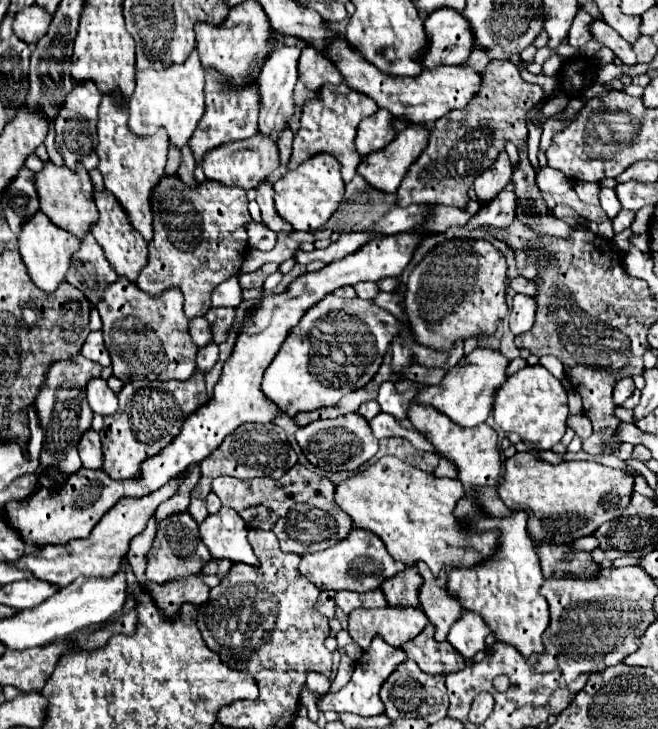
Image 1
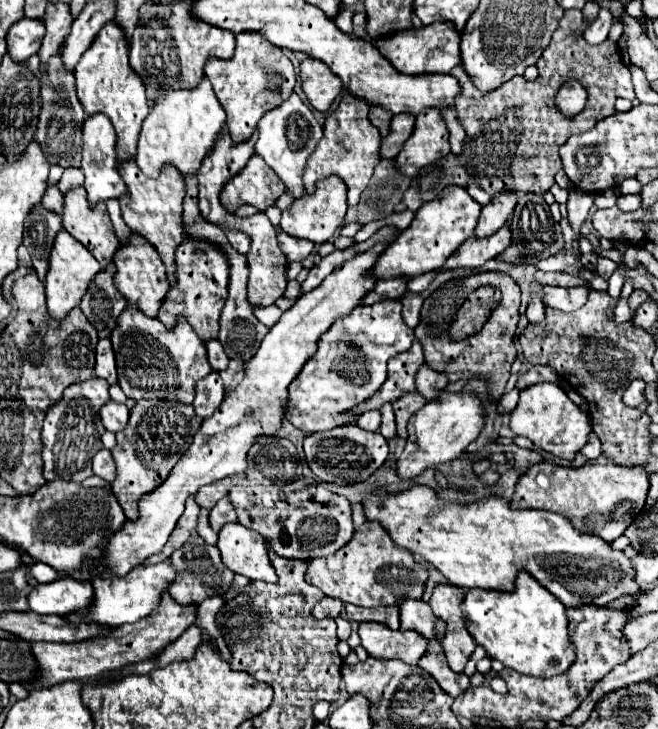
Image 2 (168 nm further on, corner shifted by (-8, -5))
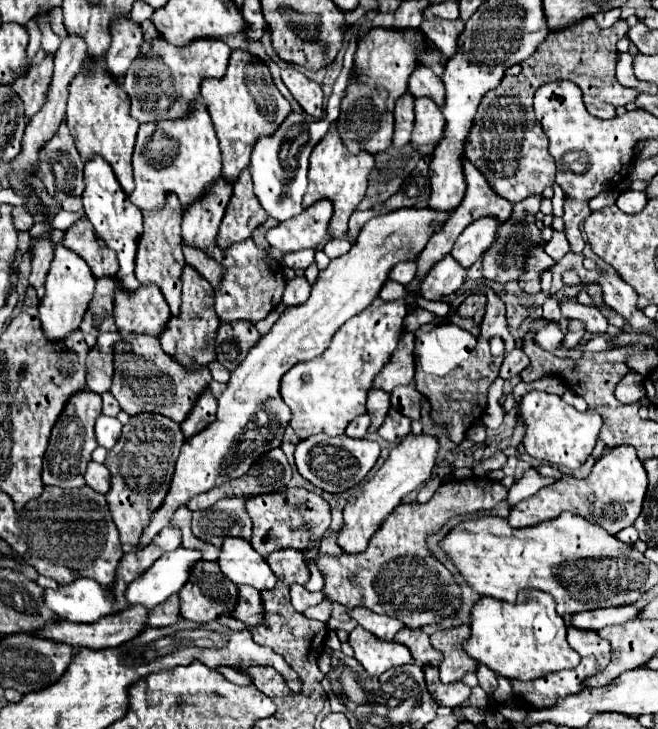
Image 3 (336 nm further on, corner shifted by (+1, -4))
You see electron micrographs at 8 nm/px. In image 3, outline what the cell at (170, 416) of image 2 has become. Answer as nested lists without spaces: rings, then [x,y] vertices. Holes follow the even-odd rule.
[[[137,414],[131,416],[131,420],[123,426],[117,444],[109,450],[113,472],[111,490],[105,494],[123,544],[137,544],[143,528],[149,524],[151,514],[161,506],[183,442],[185,436],[181,432],[181,426],[161,414]]]

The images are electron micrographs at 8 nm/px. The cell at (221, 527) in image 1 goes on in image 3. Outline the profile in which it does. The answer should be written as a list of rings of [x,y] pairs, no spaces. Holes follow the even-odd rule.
[[[229,536],[223,540],[221,554],[217,560],[221,572],[235,584],[249,584],[253,588],[271,590],[277,584],[275,574],[261,554],[253,550],[249,540],[241,540],[237,536]]]

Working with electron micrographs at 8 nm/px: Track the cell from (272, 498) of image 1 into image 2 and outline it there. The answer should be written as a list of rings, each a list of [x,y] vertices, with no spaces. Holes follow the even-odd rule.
[[[303,476],[290,483],[234,487],[228,497],[234,503],[238,521],[260,533],[268,541],[270,549],[286,559],[308,561],[314,557],[332,555],[354,535],[348,499]]]

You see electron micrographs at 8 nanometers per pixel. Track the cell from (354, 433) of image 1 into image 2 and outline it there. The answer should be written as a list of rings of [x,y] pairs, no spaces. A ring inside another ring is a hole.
[[[356,425],[336,427],[326,433],[314,433],[304,439],[304,453],[312,473],[332,485],[354,485],[366,481],[388,457],[388,443],[380,433],[366,433]]]

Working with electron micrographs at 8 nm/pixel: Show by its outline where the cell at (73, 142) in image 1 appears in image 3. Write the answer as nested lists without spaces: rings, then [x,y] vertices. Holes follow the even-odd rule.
[[[93,156],[93,160],[85,162],[83,170],[83,180],[85,180],[85,190],[83,190],[83,206],[85,206],[85,216],[93,224],[95,234],[111,248],[117,252],[119,258],[119,272],[117,278],[125,290],[135,290],[139,286],[139,280],[135,278],[135,250],[137,250],[137,238],[143,232],[143,218],[141,210],[131,204],[129,196],[121,192],[121,186],[117,184],[117,178],[113,176],[113,170],[109,168],[107,160],[101,156]]]

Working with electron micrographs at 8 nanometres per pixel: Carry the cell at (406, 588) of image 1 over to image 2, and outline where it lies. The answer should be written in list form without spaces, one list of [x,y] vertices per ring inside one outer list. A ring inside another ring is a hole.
[[[406,599],[406,601],[402,601],[400,611],[402,611],[402,615],[400,615],[402,631],[416,631],[426,639],[442,641],[442,637],[446,633],[446,623],[434,617],[428,603]]]

